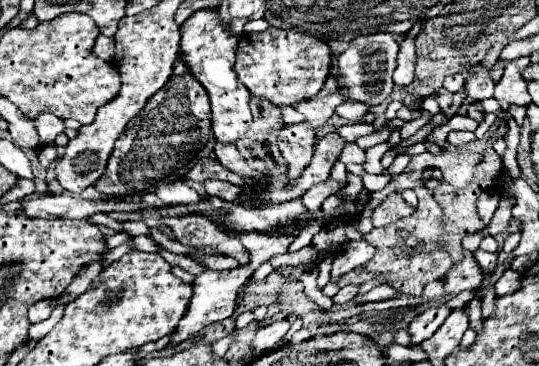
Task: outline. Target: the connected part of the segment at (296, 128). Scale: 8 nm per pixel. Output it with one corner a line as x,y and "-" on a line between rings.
307,122
287,124
279,130
279,150
287,160
287,178
295,180
311,162
315,130

